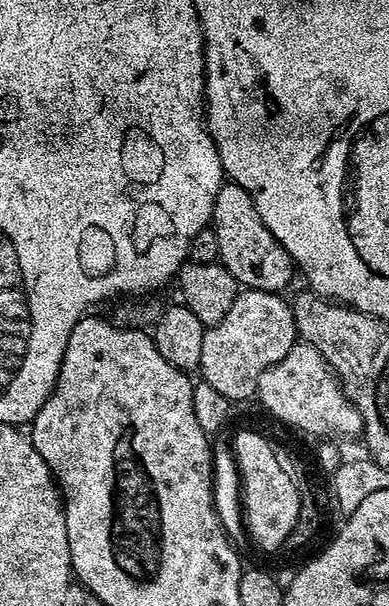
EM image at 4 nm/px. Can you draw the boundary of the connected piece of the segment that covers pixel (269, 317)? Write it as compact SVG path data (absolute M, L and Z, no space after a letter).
M244 288L237 295L237 299L233 299L233 307L229 307L225 319L221 319L221 323L204 328L198 372L202 380L207 381L209 387L217 387L217 391L221 391L225 399L233 403L247 401L250 397L252 400L259 392L259 380L263 372L273 367L273 363L281 363L281 359L289 355L289 351L296 343L295 311L289 301L279 293Z

